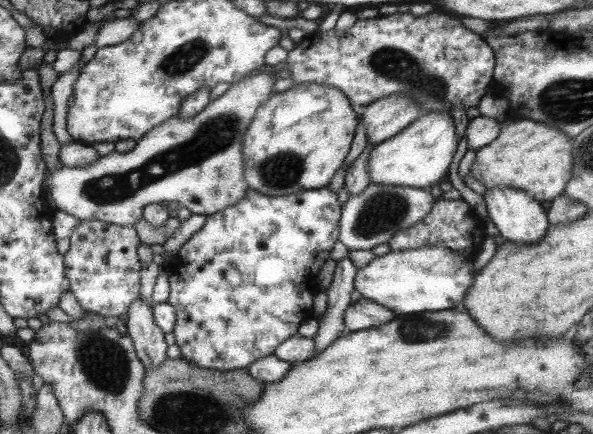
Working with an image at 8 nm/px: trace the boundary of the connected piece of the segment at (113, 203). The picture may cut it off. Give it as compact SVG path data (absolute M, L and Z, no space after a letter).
M263 65L258 73L245 77L245 81L231 85L221 97L211 100L193 117L181 119L173 115L161 125L153 127L141 139L137 139L135 147L127 153L112 151L109 155L98 156L91 165L81 167L60 168L49 173L42 186L42 197L55 205L55 209L67 213L78 220L93 219L117 226L131 226L142 216L143 207L149 203L161 201L177 201L192 214L211 216L226 207L233 206L245 197L249 185L243 175L243 134L255 117L259 104L267 101L273 85L274 70Z

